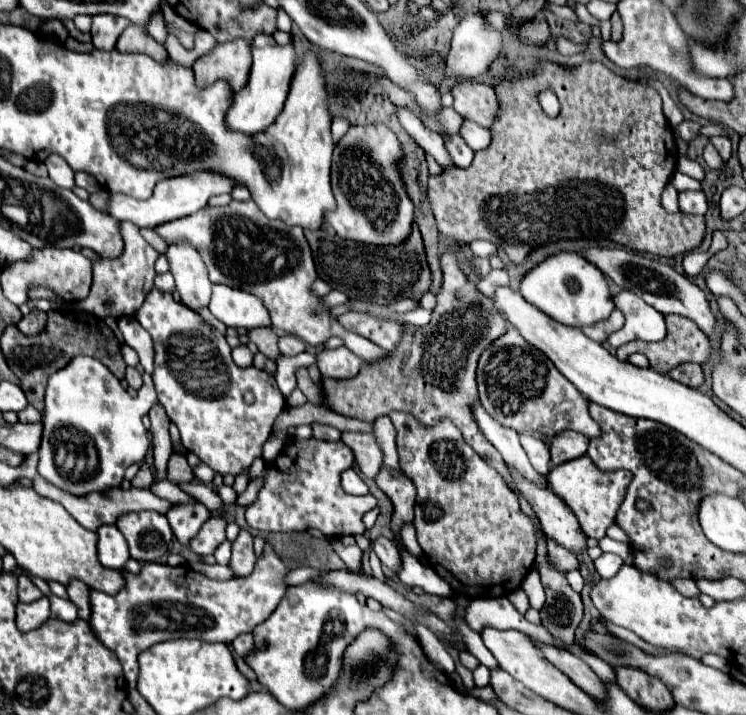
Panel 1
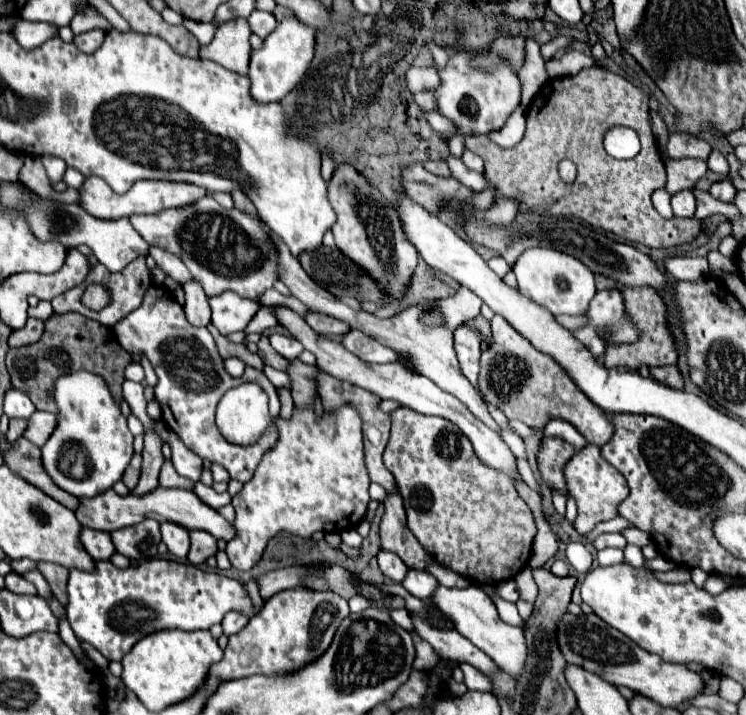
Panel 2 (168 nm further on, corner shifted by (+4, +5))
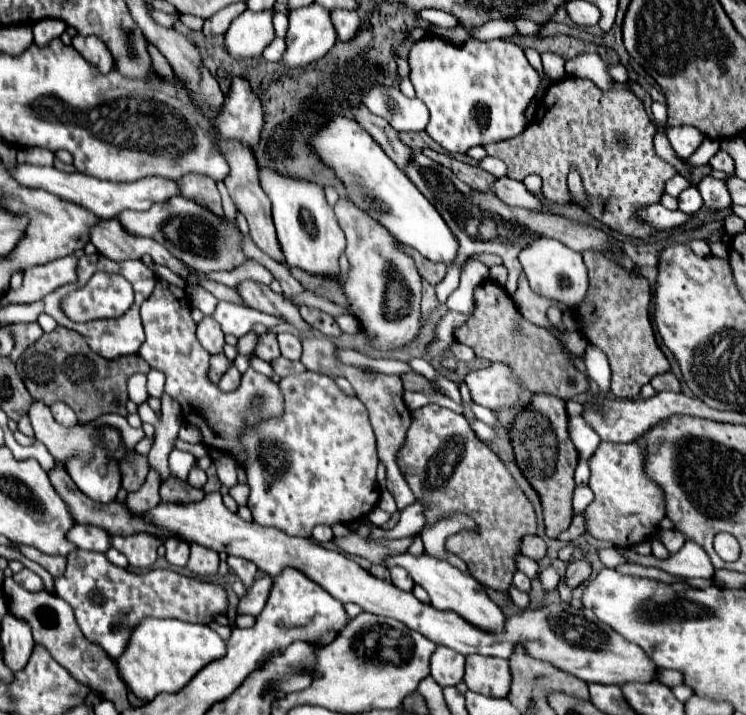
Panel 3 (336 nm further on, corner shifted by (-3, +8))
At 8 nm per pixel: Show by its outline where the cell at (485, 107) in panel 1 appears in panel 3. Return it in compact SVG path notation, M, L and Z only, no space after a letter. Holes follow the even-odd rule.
M428 34L410 48L408 66L416 98L430 110L426 132L452 154L466 154L472 146L486 146L524 132L526 108L548 80L528 64L516 44L502 38L488 42L470 38L464 44L454 44Z

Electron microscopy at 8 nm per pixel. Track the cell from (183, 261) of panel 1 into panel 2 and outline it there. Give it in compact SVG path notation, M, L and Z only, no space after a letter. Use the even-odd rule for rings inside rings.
M189 279L189 281L181 283L181 289L185 291L187 321L195 327L207 325L211 319L211 307L209 307L209 297L203 291L203 285L197 279Z

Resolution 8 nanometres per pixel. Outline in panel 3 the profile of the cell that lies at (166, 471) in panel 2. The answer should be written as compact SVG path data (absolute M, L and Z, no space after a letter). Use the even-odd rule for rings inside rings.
M174 476L170 480L166 480L160 488L160 498L162 502L174 502L174 504L188 504L188 502L198 502L204 498L202 490L190 488L190 484L176 480Z

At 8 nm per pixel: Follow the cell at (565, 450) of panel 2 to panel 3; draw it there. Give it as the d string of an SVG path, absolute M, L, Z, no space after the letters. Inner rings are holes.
M532 394L530 404L514 418L510 426L510 440L520 472L526 476L534 492L538 494L544 510L544 532L548 538L558 538L574 516L572 492L574 492L574 470L578 464L576 448L568 436L568 414L564 400L550 394Z

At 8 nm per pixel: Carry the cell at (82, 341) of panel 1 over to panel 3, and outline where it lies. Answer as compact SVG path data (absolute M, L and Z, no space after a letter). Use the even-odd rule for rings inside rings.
M56 328L54 332L44 334L36 344L26 348L16 362L16 368L34 400L44 402L46 406L64 400L74 408L80 420L90 420L90 416L102 416L108 412L128 416L128 378L138 372L150 372L150 366L140 356L126 356L126 360L112 362L102 360L102 356L94 356L94 352L86 348L86 340L68 328Z

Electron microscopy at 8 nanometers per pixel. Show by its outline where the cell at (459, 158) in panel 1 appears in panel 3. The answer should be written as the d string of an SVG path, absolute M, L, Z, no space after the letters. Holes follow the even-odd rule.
M486 156L486 158L480 162L480 166L486 168L486 170L488 170L490 174L494 174L496 178L506 176L506 164L504 164L502 160L498 160L498 158L490 158L490 156Z

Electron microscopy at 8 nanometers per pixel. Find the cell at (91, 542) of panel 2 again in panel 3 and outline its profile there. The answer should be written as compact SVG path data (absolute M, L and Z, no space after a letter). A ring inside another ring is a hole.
M76 524L66 534L66 540L72 542L76 548L82 548L82 550L106 552L110 548L110 536L108 536L108 532L102 532L102 528L94 528L94 526Z

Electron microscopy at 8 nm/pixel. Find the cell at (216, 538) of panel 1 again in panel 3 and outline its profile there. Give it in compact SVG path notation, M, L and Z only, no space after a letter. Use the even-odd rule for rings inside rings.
M192 544L190 546L190 560L186 564L186 568L194 574L194 576L214 576L218 572L218 552L210 550L210 548L202 548L200 544Z

